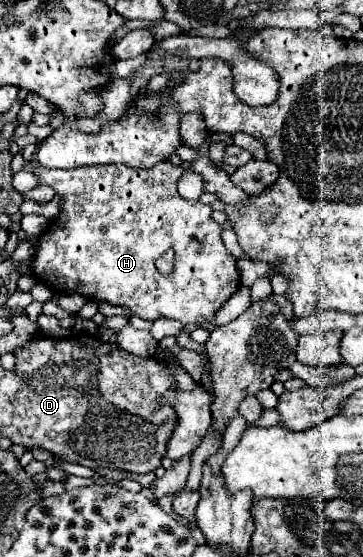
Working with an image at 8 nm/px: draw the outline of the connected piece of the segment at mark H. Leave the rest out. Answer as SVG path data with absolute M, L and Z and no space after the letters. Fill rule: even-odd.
M168 160L164 162L158 162L156 166L152 168L146 168L146 170L134 170L134 168L128 168L128 166L114 166L114 164L108 164L108 166L84 166L84 168L72 168L72 170L48 170L48 168L34 168L34 174L40 178L40 184L48 184L56 190L58 196L62 196L62 214L50 222L48 226L48 232L44 232L40 236L40 244L38 244L38 250L34 254L34 260L32 260L32 270L34 274L50 286L50 290L56 290L58 294L82 294L84 298L88 300L94 300L94 302L110 302L110 304L116 304L116 306L126 306L130 308L136 316L144 318L144 320L158 320L158 318L170 318L170 320L178 320L178 322L184 322L184 324L200 324L200 322L208 322L216 316L216 312L224 306L224 302L240 288L240 278L238 278L238 270L234 266L234 258L226 252L224 244L222 244L222 238L220 238L220 232L222 228L212 222L210 218L210 212L212 208L210 206L204 206L202 202L198 200L184 200L178 190L176 190L176 182L180 180L182 176L182 168L180 166L174 166L170 164ZM172 248L174 254L176 254L176 262L174 262L174 272L170 276L164 276L156 270L156 260L168 250Z

